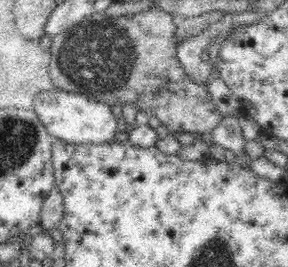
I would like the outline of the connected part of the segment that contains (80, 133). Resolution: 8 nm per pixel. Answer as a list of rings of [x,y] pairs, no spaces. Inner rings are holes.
[[[57,89],[43,90],[34,95],[32,104],[34,113],[45,129],[67,143],[109,143],[113,142],[118,132],[118,117],[113,114],[112,107],[81,94]]]

